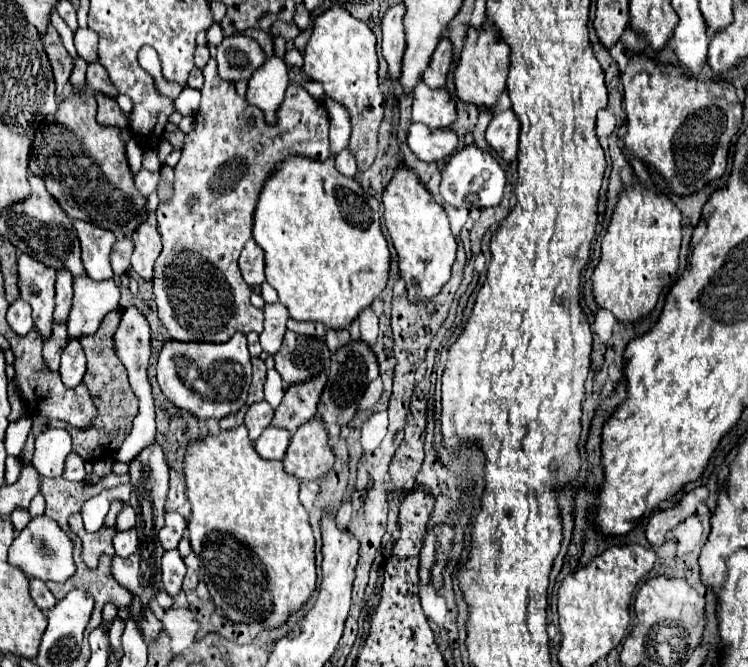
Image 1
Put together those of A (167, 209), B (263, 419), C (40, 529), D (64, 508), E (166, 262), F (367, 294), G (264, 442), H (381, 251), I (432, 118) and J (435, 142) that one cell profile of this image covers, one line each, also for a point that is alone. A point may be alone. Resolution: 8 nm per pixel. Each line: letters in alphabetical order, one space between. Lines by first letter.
A E
B
C
D
F H
G
I
J

